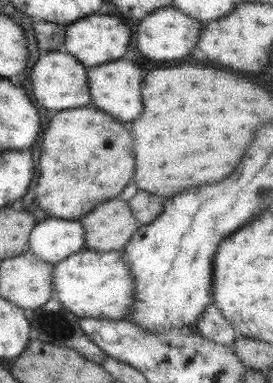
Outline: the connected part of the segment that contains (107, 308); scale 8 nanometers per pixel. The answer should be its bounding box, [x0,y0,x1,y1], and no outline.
[52,250,133,320]

